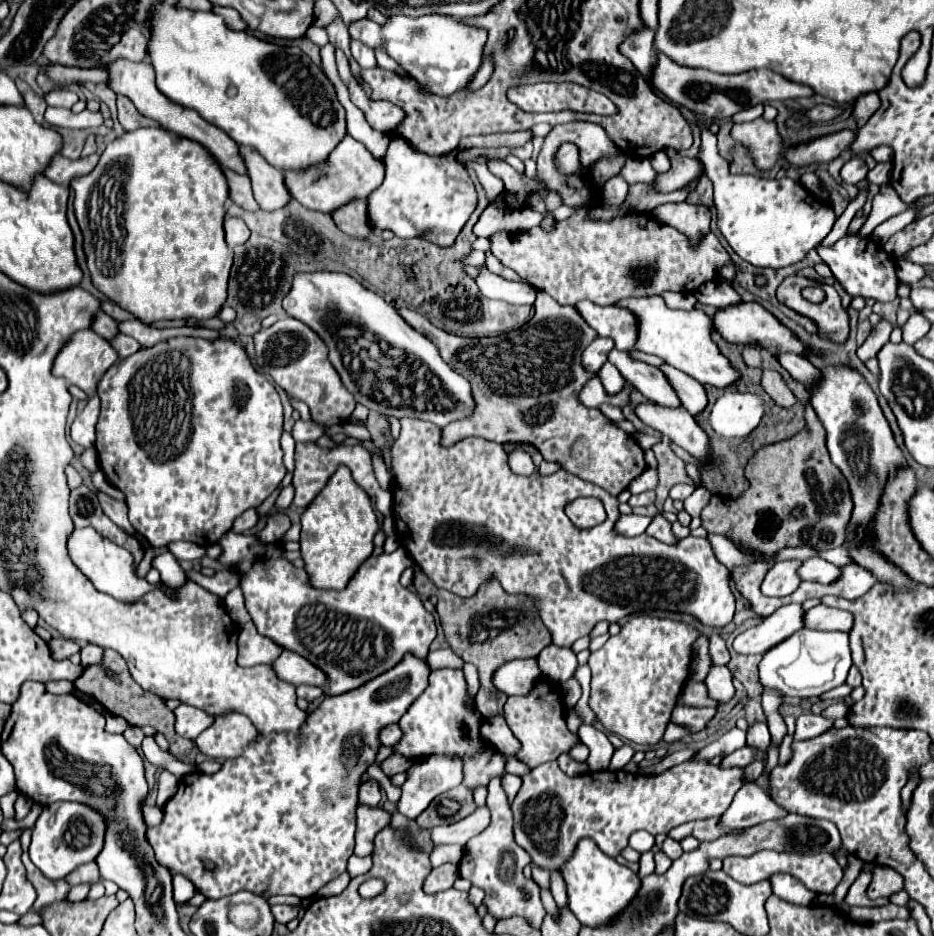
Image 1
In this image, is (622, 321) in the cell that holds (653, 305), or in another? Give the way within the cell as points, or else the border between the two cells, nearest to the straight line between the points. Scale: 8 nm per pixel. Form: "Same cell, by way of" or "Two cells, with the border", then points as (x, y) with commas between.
Two cells, with the border (615, 306), (625, 308), (628, 312), (633, 312), (634, 316), (636, 317), (638, 337), (634, 349)

